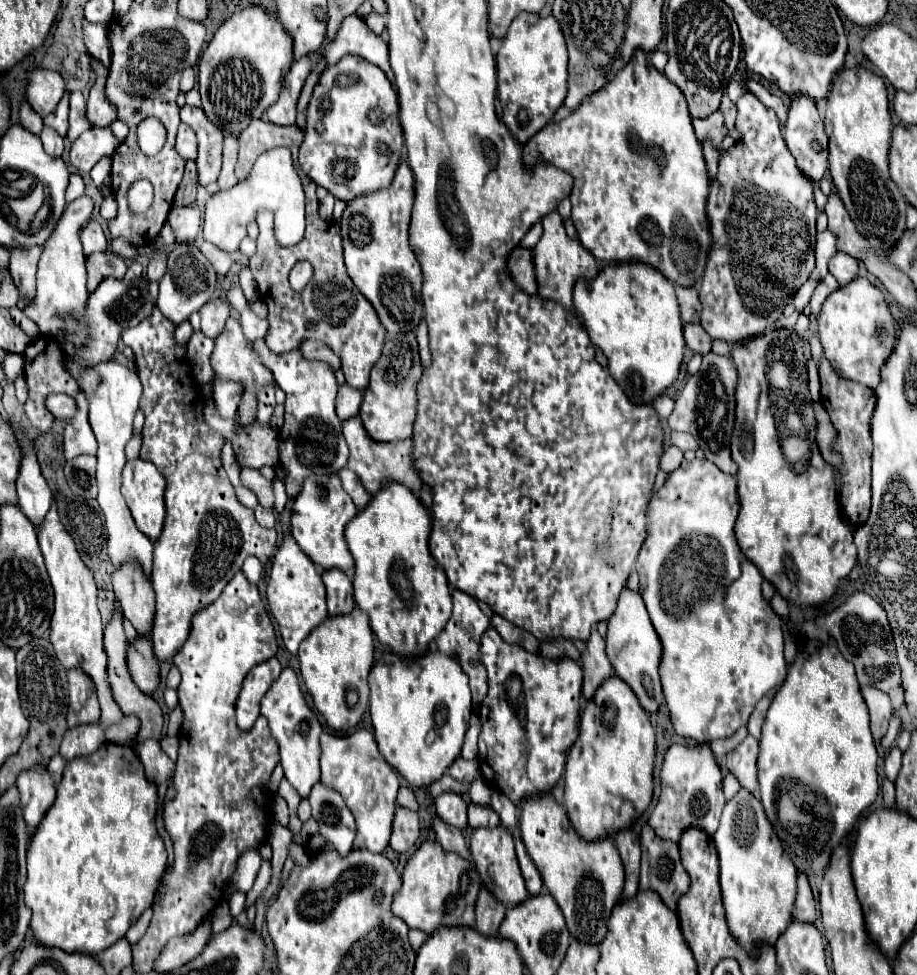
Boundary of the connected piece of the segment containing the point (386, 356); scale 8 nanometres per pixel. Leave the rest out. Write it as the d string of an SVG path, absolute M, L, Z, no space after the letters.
M399 333L399 337L387 339L383 347L383 355L371 371L371 383L363 395L363 405L359 411L365 431L375 441L391 443L413 437L419 379L421 379L421 363L419 363L415 333Z

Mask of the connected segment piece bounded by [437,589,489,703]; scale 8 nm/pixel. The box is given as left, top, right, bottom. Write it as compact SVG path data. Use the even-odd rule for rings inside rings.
M455 589L453 591L453 615L451 615L449 623L445 625L445 629L437 635L437 649L447 655L455 653L459 657L463 671L469 675L473 703L481 703L487 693L487 675L485 675L485 669L479 659L479 637L487 631L487 627L489 627L489 617L479 609L477 601L473 597L469 597L467 593L461 593L459 589Z

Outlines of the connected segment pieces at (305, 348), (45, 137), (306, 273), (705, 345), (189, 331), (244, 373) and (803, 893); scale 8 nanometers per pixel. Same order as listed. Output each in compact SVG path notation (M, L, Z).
M303 341L301 347L297 349L305 359L313 359L313 361L325 361L331 367L339 367L339 359L335 355L331 355L331 349L327 349L323 343L315 343L315 341Z
M43 127L41 129L41 133L39 133L39 139L43 141L43 147L45 147L45 151L49 153L49 155L53 155L53 157L57 157L57 155L61 155L63 153L63 137L53 129L53 127Z
M300 261L295 264L291 275L289 275L289 285L293 291L303 291L307 287L307 281L313 279L313 269L308 261Z
M697 323L685 325L685 343L693 353L699 353L699 355L705 355L711 351L711 337L707 337L705 329Z
M185 321L181 327L177 327L175 329L175 341L177 341L177 345L187 345L187 341L189 341L189 337L193 335L193 327L191 327L191 323L189 321Z
M231 317L223 329L223 333L215 339L215 349L213 349L213 355L211 355L211 367L213 367L213 373L215 373L215 379L219 381L237 381L243 385L243 397L241 397L241 403L239 403L239 409L237 409L237 415L235 415L235 421L237 421L237 427L245 427L245 425L251 425L255 419L257 419L257 407L259 407L259 399L257 399L257 389L261 387L271 387L273 391L277 389L277 383L275 383L275 377L271 373L271 369L267 369L257 357L255 353L251 353L251 341L245 339L243 331L241 331L241 325L235 317Z
M799 873L797 877L797 899L793 907L793 917L799 921L815 921L815 901L805 873Z

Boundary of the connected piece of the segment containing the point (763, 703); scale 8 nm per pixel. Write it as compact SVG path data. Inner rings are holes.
M771 695L763 697L763 699L759 701L759 705L755 707L755 711L751 713L751 717L749 717L749 723L747 723L747 731L749 731L749 735L753 735L755 739L759 739L759 735L761 735L761 727L763 727L763 721L765 721L765 713L767 713L769 705L771 705Z

